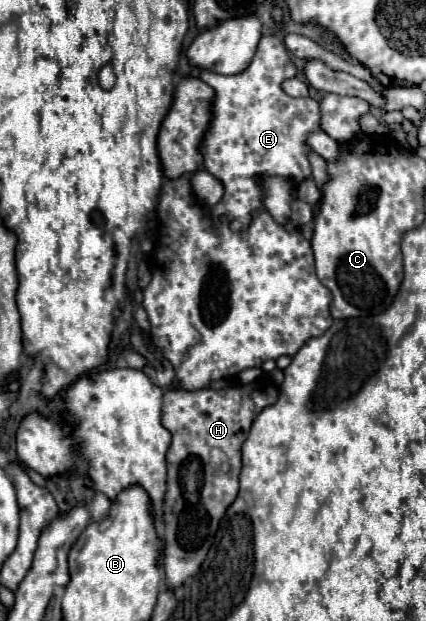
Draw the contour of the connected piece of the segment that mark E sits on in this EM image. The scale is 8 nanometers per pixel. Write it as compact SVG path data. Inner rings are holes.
M274 35L260 39L250 65L242 73L220 75L208 69L200 73L200 79L208 83L216 93L212 99L212 119L202 137L200 153L204 157L204 169L210 175L214 175L224 187L222 199L214 207L208 207L208 209L216 217L226 217L232 231L246 231L248 225L252 223L254 213L266 209L264 207L264 179L286 177L292 181L294 187L298 187L304 179L312 177L312 167L308 161L312 147L308 145L308 135L314 131L320 131L320 103L312 97L296 99L282 91L282 83L296 75L298 75L298 69L294 61L290 59L284 43Z

